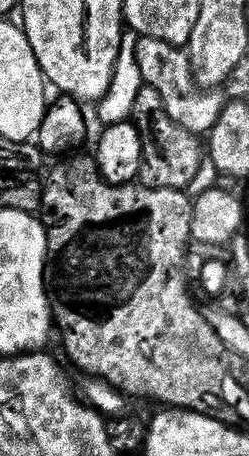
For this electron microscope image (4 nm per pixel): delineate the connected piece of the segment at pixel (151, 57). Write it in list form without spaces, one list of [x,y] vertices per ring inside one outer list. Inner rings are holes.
[[[138,37],[135,60],[139,60],[142,83],[159,92],[163,108],[167,108],[167,116],[171,116],[179,128],[187,128],[187,132],[198,136],[208,135],[215,120],[219,120],[219,112],[227,98],[220,94],[220,89],[202,88],[199,85],[189,63],[188,53],[182,47],[167,44],[167,40]]]

